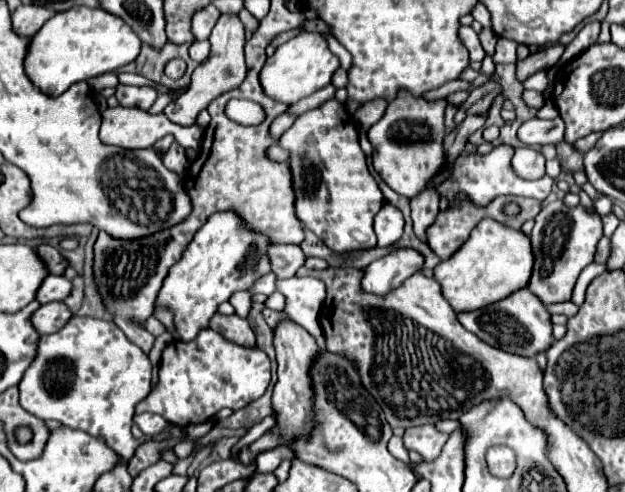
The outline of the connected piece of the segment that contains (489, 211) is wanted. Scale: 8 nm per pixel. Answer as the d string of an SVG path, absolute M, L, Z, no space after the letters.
M495 198L489 206L449 206L447 210L441 210L441 212L437 214L433 226L429 226L429 232L427 232L427 244L431 246L431 250L433 250L441 260L447 260L463 242L467 242L471 230L473 230L473 228L477 226L477 222L481 222L483 218L493 218L493 220L501 222L503 226L509 226L509 228L513 228L513 230L519 230L523 222L533 220L533 218L539 214L539 210L541 210L541 202L537 202L537 200L533 200L533 198L521 198L521 200L499 198L499 200L501 200L503 204L507 204L507 202L517 202L517 204L521 206L521 214L519 214L517 218L507 218L507 216L503 214L503 210L501 210L503 204L499 204L497 198Z

